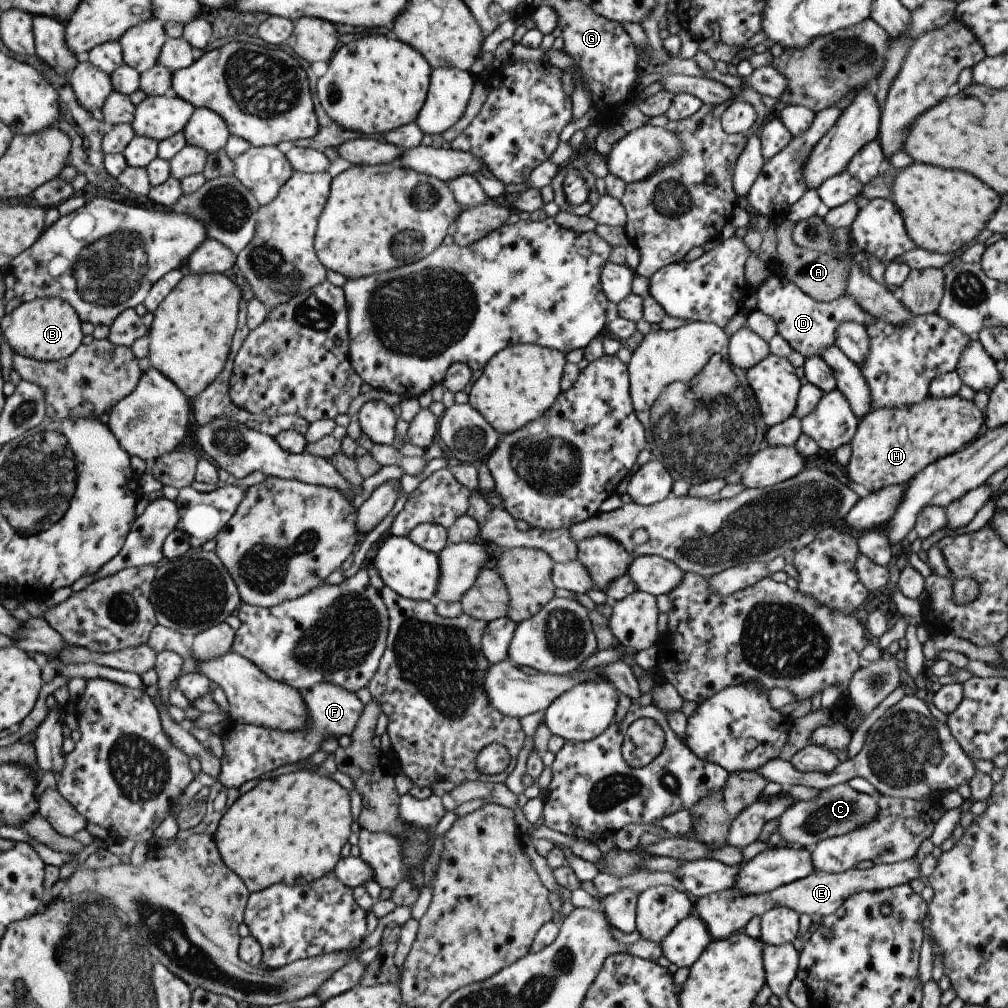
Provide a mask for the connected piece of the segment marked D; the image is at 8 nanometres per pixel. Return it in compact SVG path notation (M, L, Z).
M781 274L768 276L753 291L756 295L756 309L773 319L776 324L776 332L789 343L793 350L799 352L804 358L820 356L826 348L834 345L836 328L840 326L841 322L853 321L864 327L875 322L875 318L865 312L861 305L850 296L841 295L828 303L816 301L801 292L800 288L797 288Z

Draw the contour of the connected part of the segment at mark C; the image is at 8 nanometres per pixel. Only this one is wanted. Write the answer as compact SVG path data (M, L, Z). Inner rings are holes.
M839 783L829 788L820 790L819 795L810 800L794 801L777 818L778 833L787 844L799 844L799 846L811 849L822 840L847 834L859 825L868 823L876 815L876 798L871 795L857 792L846 783Z

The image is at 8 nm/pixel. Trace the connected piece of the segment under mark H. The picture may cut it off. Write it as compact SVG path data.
M927 395L915 404L871 409L859 420L855 434L849 442L851 454L846 464L847 477L853 486L863 493L875 492L889 485L907 483L928 464L962 449L975 440L975 436L981 430L983 419L983 411L977 409L972 400L962 399L959 395L941 398Z

